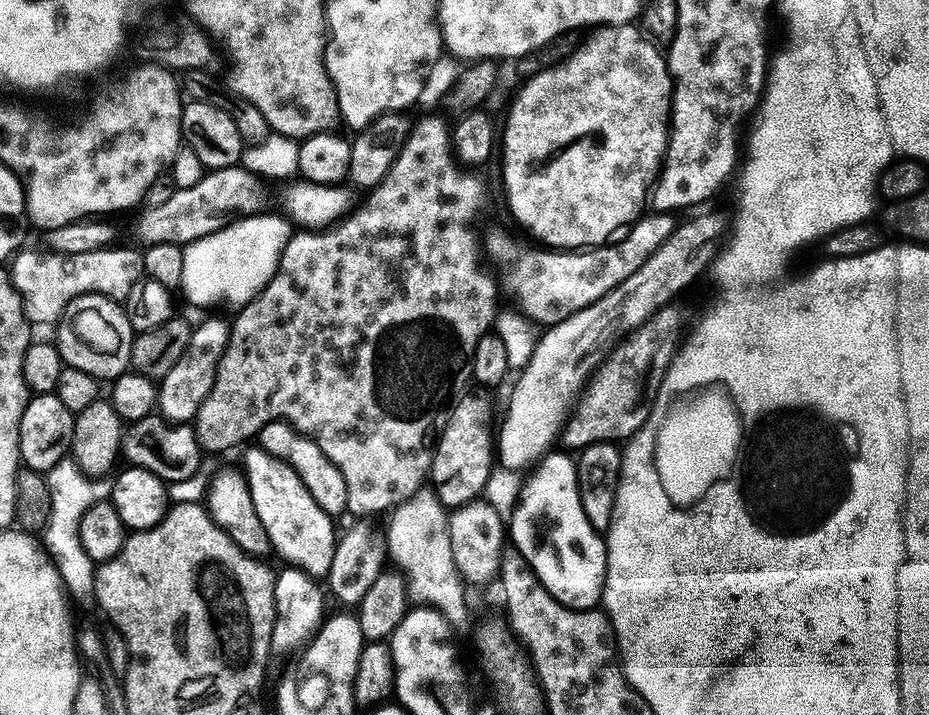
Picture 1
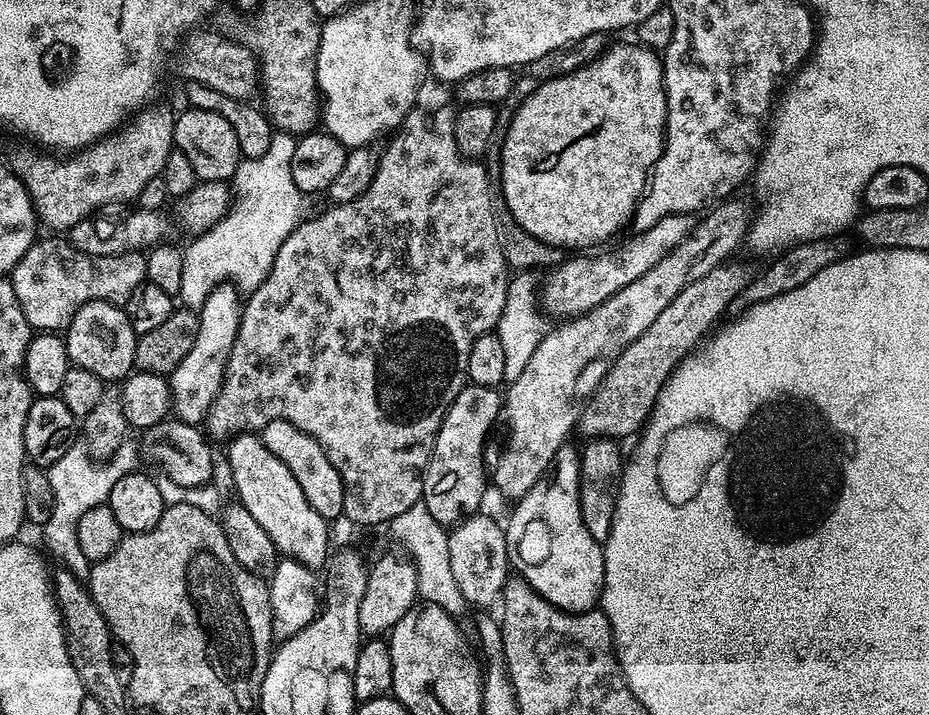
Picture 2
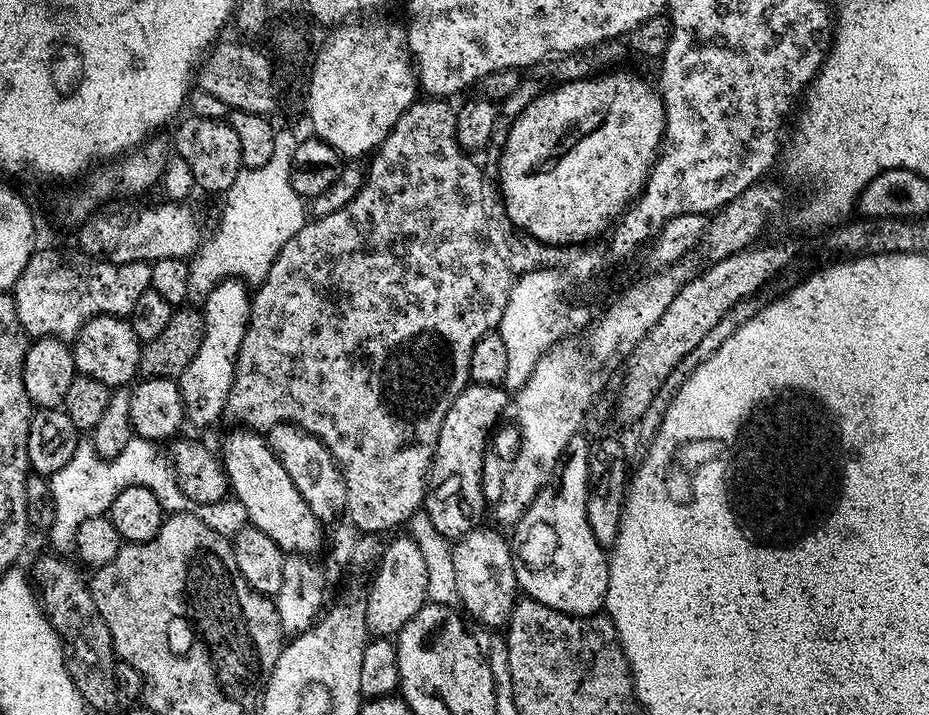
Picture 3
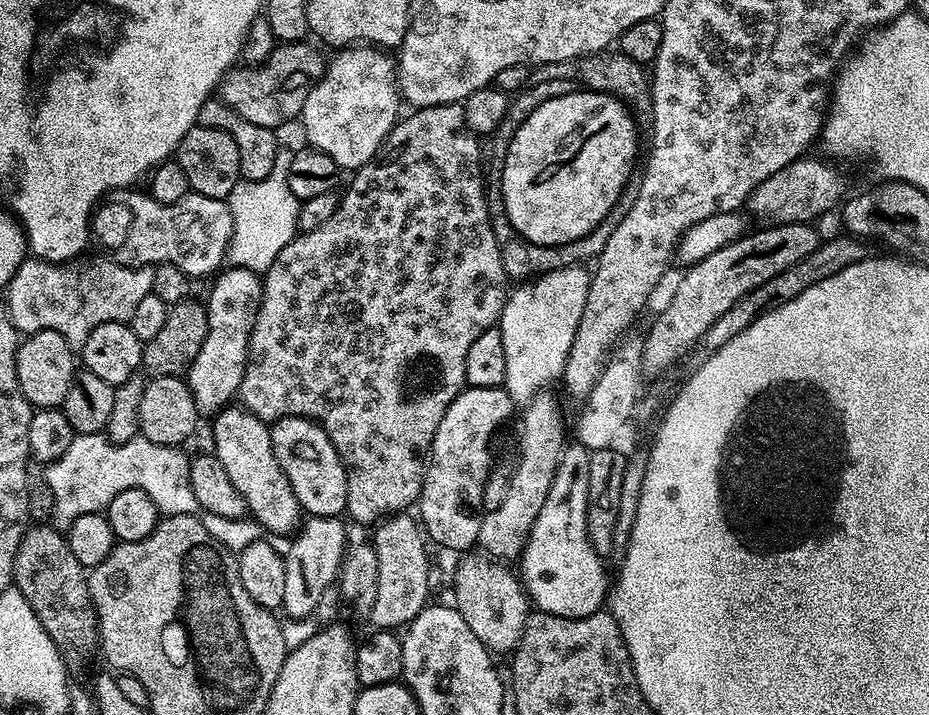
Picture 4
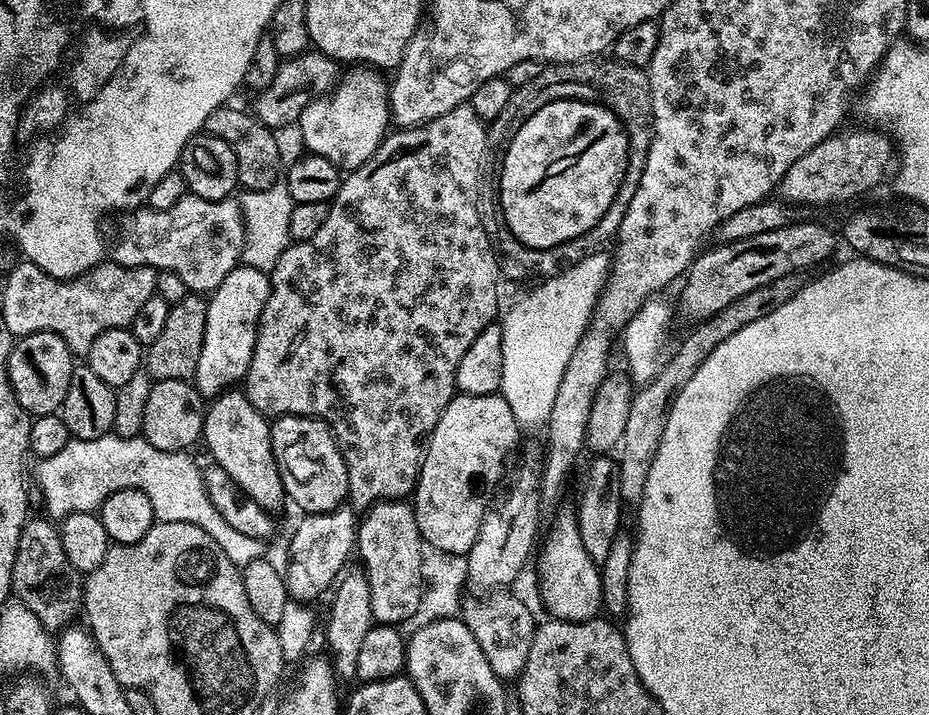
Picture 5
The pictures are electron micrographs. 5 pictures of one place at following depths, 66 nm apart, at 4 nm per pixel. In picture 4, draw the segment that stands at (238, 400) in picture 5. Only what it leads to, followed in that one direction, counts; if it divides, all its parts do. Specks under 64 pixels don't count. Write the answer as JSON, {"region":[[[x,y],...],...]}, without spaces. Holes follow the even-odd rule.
{"region":[[[229,406],[217,412],[212,424],[212,444],[214,455],[226,466],[230,482],[238,486],[238,494],[246,502],[251,519],[256,519],[264,528],[284,536],[295,533],[302,524],[302,509],[294,490],[278,466],[272,449],[272,433],[269,425],[243,406]]]}

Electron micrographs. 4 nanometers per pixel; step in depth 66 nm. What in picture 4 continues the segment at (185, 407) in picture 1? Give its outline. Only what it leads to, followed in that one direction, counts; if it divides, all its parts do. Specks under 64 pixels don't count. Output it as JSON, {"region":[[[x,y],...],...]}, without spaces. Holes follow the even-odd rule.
{"region":[[[225,267],[212,282],[212,289],[208,292],[208,300],[206,299],[206,307],[208,309],[206,342],[202,342],[202,350],[198,350],[198,358],[194,358],[192,367],[186,373],[188,389],[194,394],[197,413],[201,417],[208,416],[207,418],[215,417],[217,412],[229,407],[237,399],[240,383],[242,382],[242,374],[248,365],[250,334],[260,309],[262,294],[264,293],[261,277],[245,268]]]}

